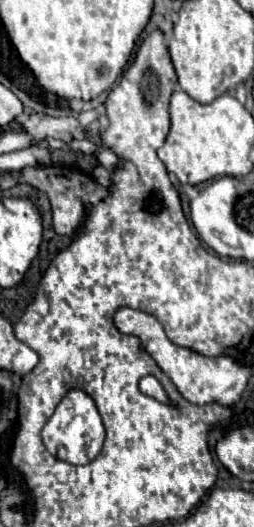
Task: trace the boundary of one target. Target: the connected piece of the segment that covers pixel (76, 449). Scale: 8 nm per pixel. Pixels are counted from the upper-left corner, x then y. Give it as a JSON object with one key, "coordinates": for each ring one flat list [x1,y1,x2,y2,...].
{"coordinates":[[69,388,65,398,55,408,55,414,47,420,47,424,43,428,45,448,53,456,57,456,59,460,65,460,69,464,89,464,101,452,103,440,105,440,105,428,103,428,95,402,83,390]]}

